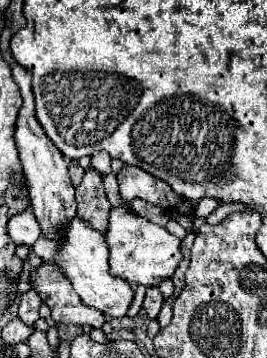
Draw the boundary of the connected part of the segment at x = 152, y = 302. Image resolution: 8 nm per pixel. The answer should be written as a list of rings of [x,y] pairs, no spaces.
[[[150,287],[150,289],[146,289],[146,297],[144,297],[144,309],[146,309],[146,313],[148,313],[148,317],[150,319],[154,319],[154,317],[158,317],[158,313],[160,313],[160,307],[162,307],[162,293],[160,293],[160,289],[158,287]]]

